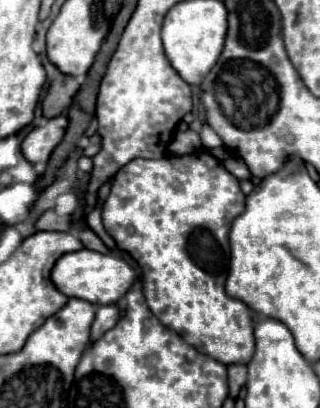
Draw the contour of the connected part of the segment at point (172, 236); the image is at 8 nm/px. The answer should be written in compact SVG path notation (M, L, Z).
M205 149L201 153L183 155L183 157L171 155L171 157L161 157L161 159L133 159L123 169L119 169L119 173L115 175L115 181L111 185L111 193L109 193L109 197L107 197L105 205L103 205L103 227L115 239L117 247L121 251L127 251L139 263L139 267L143 271L143 295L145 295L147 305L153 311L153 315L157 315L157 319L161 319L163 325L177 331L189 345L197 347L197 351L217 359L223 365L233 365L233 363L247 365L249 359L253 357L253 351L255 351L253 321L251 321L251 315L249 315L249 307L243 301L231 299L225 293L225 279L227 279L227 269L229 269L229 227L231 227L233 219L237 215L241 215L243 209L245 209L245 195L243 195L243 191L239 187L239 181L223 167L221 161L217 161Z

